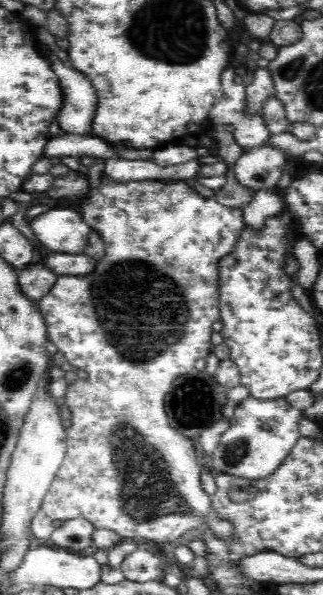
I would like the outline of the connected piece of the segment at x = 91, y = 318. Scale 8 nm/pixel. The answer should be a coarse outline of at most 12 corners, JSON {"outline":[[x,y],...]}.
{"outline":[[111,182],[105,255],[36,302],[88,373],[53,521],[234,538],[163,408],[211,352],[243,210]]}

